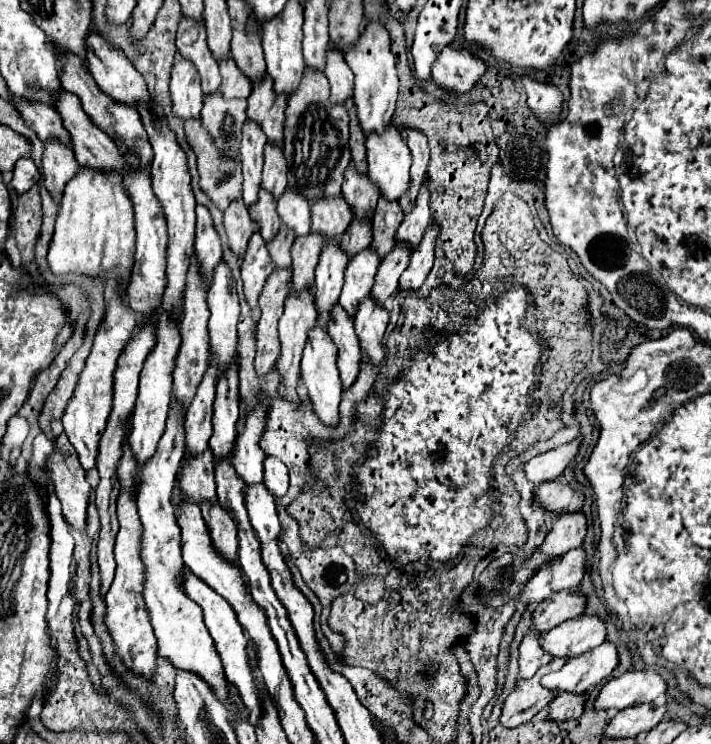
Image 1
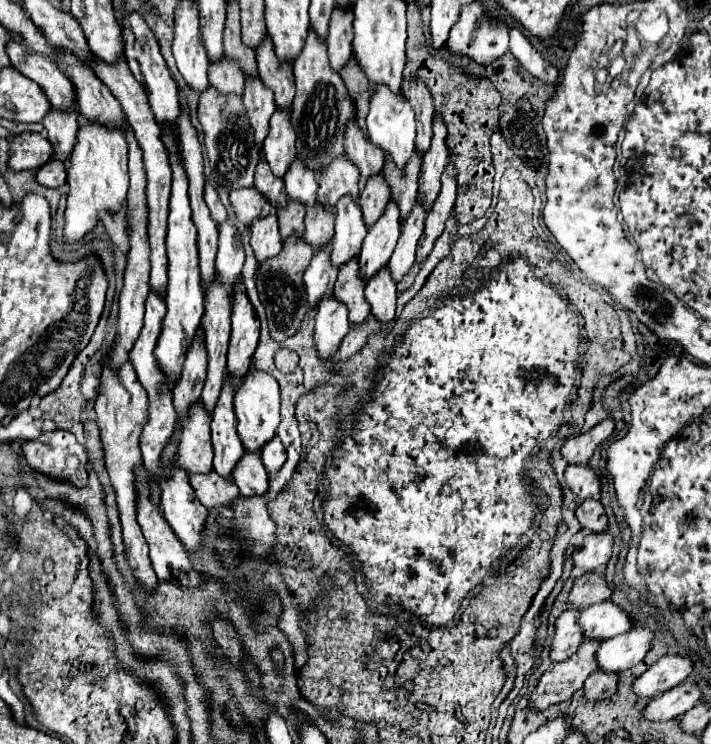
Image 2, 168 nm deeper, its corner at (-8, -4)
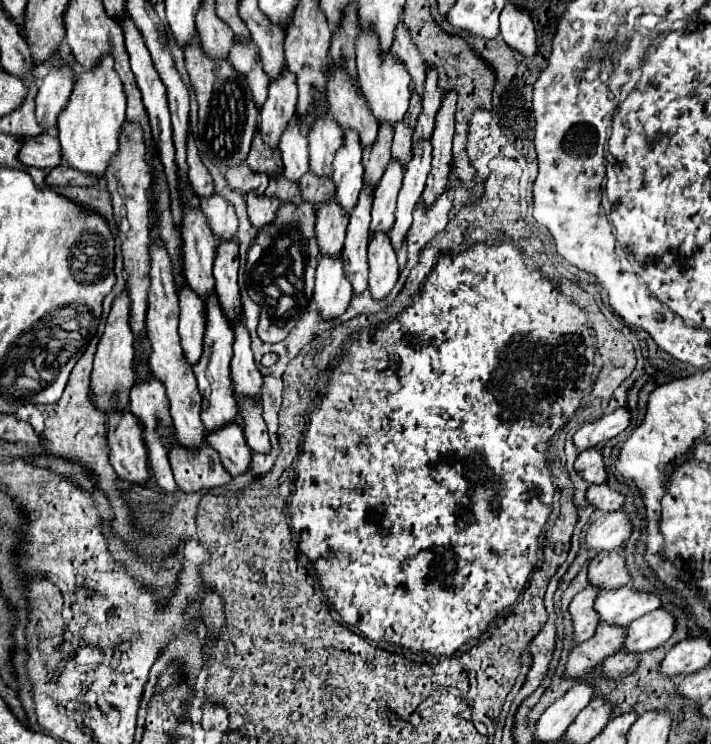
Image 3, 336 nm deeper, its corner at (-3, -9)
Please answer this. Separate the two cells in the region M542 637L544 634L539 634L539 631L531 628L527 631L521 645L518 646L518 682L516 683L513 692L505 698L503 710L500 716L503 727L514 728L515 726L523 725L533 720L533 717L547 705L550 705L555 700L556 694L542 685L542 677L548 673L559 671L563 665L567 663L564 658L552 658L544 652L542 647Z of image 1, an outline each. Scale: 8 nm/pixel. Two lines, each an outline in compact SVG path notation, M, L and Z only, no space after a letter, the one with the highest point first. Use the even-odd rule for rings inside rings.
M531 628L521 640L521 645L518 646L518 680L530 679L537 669L551 662L552 657L543 650L542 637L544 634L539 634L539 631Z
M551 658L542 668L537 669L530 679L518 680L513 692L505 698L500 716L503 727L514 728L533 720L533 717L555 700L556 694L542 685L542 677L559 671L567 663L564 658Z

